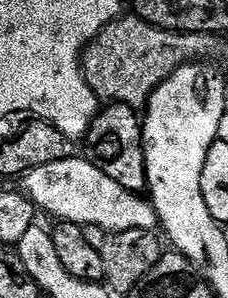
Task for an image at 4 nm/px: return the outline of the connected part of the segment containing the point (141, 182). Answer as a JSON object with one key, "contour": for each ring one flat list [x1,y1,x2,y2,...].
{"contour":[[125,103,104,104,85,138,85,156,97,171,105,171,109,179,114,179,125,187,125,191,142,194,147,188,147,168,145,167,145,147,143,146,143,122,140,110]]}

